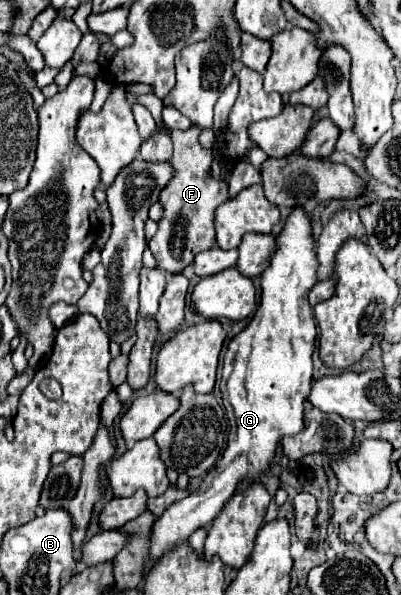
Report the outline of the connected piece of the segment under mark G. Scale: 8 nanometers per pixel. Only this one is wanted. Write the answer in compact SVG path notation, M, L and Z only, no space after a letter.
M303 208L289 214L277 244L279 248L271 256L269 268L261 274L261 306L225 352L220 390L229 422L227 448L201 486L187 498L171 504L153 524L143 574L155 566L159 556L183 544L197 528L209 526L238 483L254 474L254 466L255 480L259 480L275 460L279 440L303 430L303 410L313 384L313 352L318 338L307 300L307 292L317 282L317 256L311 222Z

